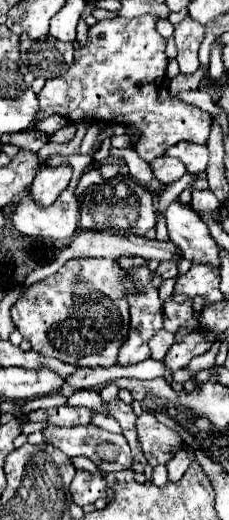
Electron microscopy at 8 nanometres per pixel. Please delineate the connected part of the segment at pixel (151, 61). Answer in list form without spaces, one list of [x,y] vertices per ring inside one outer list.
[[[141,16],[133,20],[99,20],[91,26],[87,42],[75,44],[75,58],[67,74],[47,80],[39,92],[39,112],[35,122],[57,114],[73,122],[93,120],[97,124],[135,124],[141,130],[137,154],[145,162],[151,162],[161,154],[165,156],[165,150],[181,140],[207,144],[211,118],[207,112],[177,98],[157,100],[169,60],[165,56],[165,38],[155,30],[155,22],[153,16]]]

